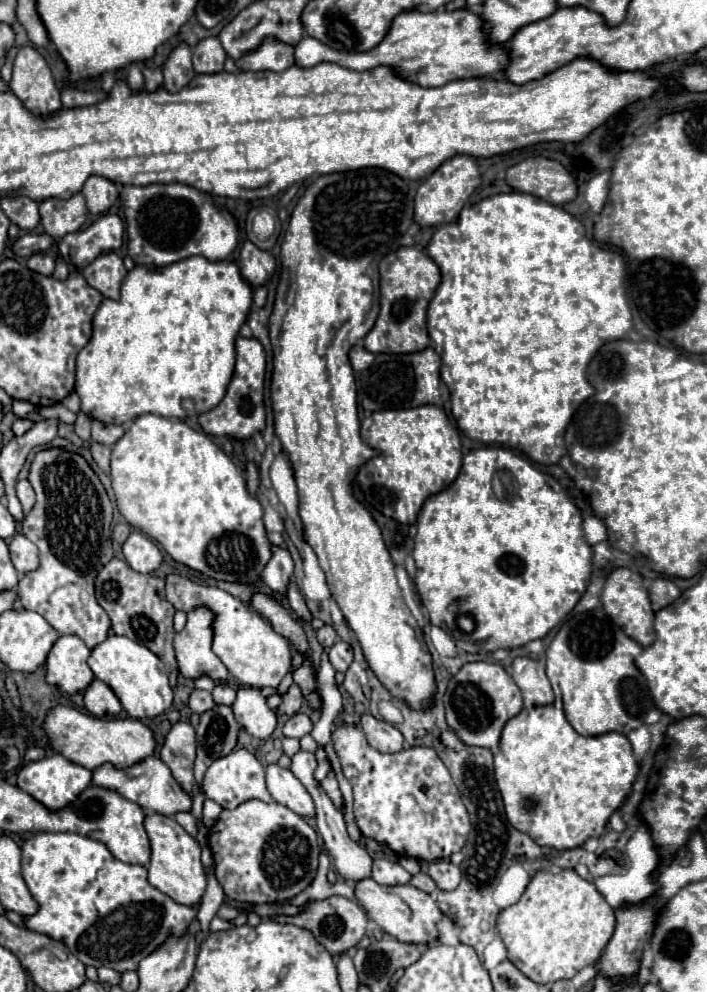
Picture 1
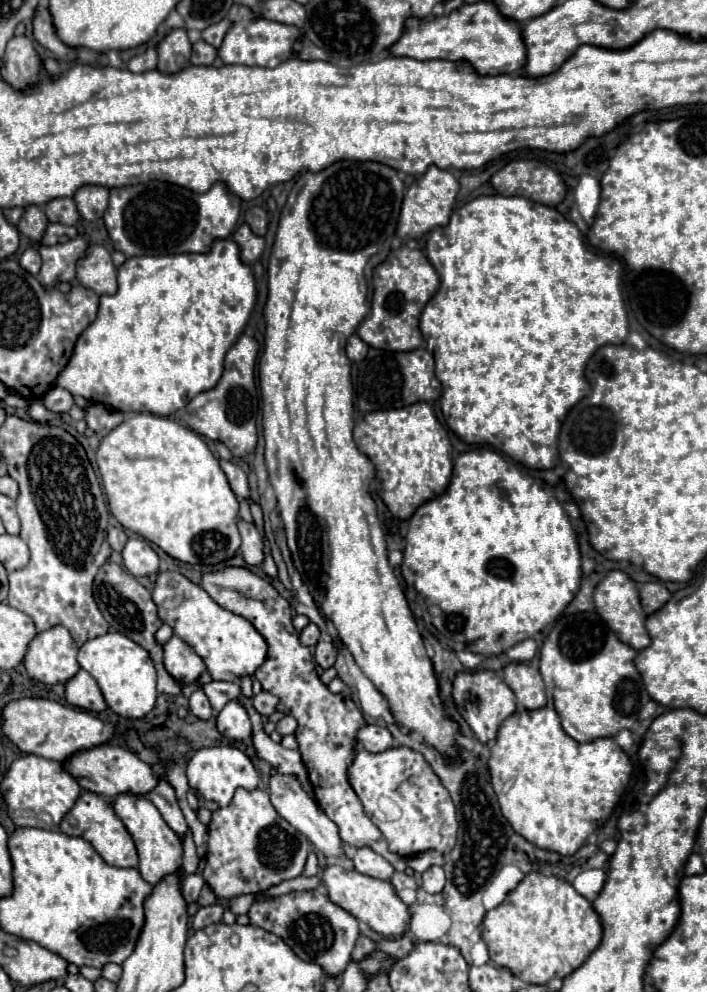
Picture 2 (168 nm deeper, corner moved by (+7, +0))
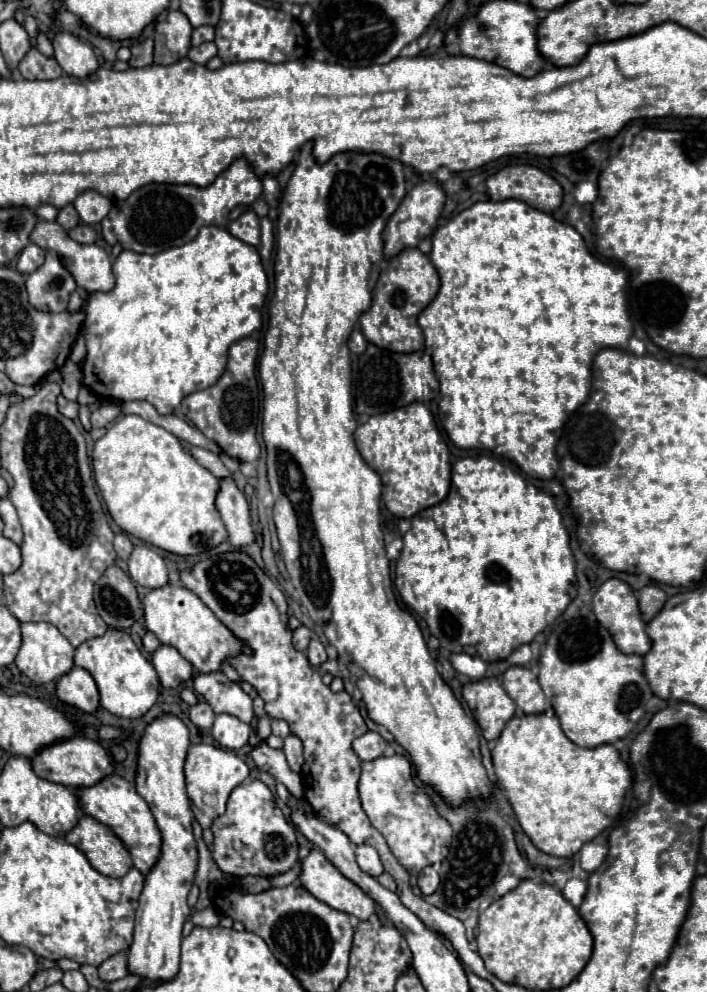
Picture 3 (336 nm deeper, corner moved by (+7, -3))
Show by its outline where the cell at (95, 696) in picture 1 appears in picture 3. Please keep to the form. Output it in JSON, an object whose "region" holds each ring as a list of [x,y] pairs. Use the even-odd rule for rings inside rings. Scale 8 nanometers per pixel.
{"region":[[[72,667],[56,683],[56,695],[60,701],[74,705],[86,713],[92,713],[100,705],[100,695],[96,683],[88,671],[82,667]]]}

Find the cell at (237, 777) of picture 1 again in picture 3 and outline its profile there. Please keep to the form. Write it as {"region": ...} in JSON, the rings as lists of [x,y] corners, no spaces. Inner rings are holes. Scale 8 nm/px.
{"region":[[[206,743],[192,745],[188,749],[186,763],[184,763],[186,791],[188,791],[188,799],[192,801],[192,809],[196,811],[194,817],[202,825],[202,829],[210,827],[212,821],[224,813],[228,795],[232,793],[234,787],[238,787],[244,779],[248,779],[248,775],[250,775],[248,765],[234,751],[226,751]]]}

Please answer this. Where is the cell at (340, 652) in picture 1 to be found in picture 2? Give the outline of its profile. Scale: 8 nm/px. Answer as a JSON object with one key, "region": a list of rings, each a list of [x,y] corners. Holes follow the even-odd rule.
{"region":[[[318,642],[318,644],[316,644],[314,658],[316,658],[316,662],[318,662],[322,668],[334,666],[334,662],[336,662],[336,650],[334,650],[332,642]]]}

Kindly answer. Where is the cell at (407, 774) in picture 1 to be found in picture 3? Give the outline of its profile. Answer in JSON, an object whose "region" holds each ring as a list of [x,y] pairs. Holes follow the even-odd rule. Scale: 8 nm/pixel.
{"region":[[[404,755],[378,757],[362,763],[360,801],[370,823],[384,835],[392,855],[410,873],[418,875],[426,865],[442,863],[452,843],[452,827],[442,819],[430,801],[430,797],[416,787],[412,777],[412,765]]]}

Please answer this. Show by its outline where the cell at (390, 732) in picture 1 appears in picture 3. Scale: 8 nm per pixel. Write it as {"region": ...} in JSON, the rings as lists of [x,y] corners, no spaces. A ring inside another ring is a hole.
{"region":[[[368,731],[362,737],[354,739],[352,749],[360,757],[360,761],[372,761],[372,759],[376,759],[376,757],[380,757],[384,753],[386,741],[378,733]]]}

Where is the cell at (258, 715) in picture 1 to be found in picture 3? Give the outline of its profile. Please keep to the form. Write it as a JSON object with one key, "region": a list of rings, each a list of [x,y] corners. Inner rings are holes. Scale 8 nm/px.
{"region":[[[222,713],[216,715],[216,721],[212,725],[212,737],[226,749],[238,751],[242,745],[248,743],[248,737],[252,733],[252,727],[234,715]]]}

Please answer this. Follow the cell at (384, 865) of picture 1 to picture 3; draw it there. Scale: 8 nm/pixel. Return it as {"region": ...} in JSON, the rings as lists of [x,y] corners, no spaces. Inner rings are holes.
{"region":[[[358,845],[356,847],[356,861],[360,865],[360,869],[372,877],[378,877],[384,867],[382,867],[382,861],[380,861],[380,855],[376,853],[374,847],[370,845]]]}

